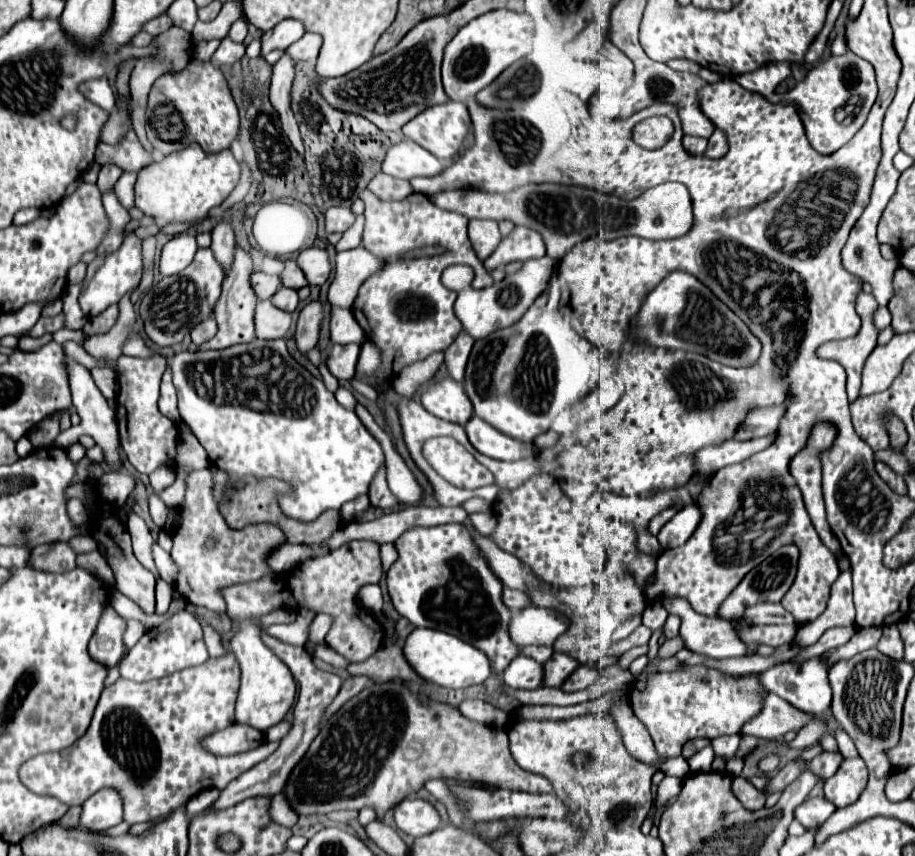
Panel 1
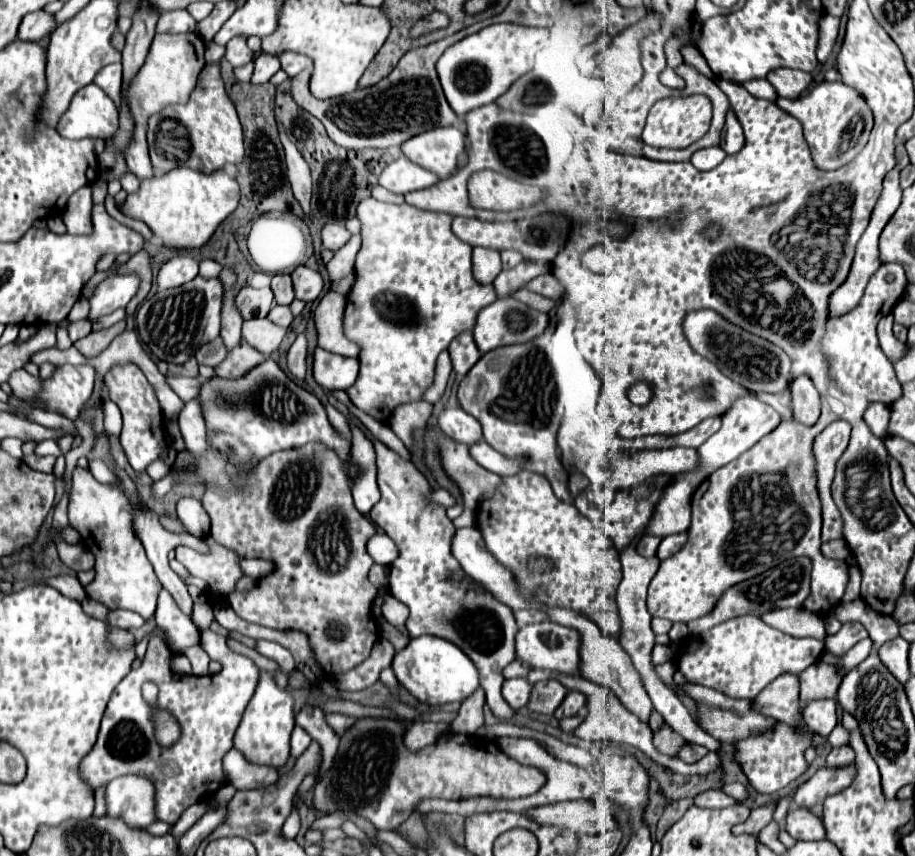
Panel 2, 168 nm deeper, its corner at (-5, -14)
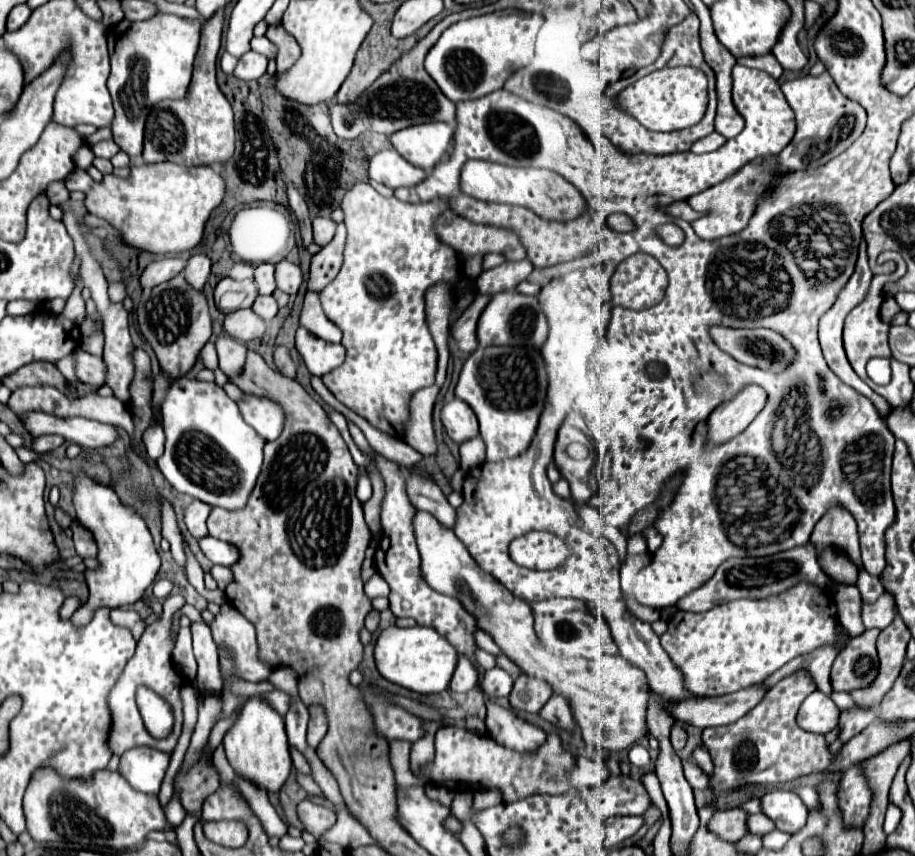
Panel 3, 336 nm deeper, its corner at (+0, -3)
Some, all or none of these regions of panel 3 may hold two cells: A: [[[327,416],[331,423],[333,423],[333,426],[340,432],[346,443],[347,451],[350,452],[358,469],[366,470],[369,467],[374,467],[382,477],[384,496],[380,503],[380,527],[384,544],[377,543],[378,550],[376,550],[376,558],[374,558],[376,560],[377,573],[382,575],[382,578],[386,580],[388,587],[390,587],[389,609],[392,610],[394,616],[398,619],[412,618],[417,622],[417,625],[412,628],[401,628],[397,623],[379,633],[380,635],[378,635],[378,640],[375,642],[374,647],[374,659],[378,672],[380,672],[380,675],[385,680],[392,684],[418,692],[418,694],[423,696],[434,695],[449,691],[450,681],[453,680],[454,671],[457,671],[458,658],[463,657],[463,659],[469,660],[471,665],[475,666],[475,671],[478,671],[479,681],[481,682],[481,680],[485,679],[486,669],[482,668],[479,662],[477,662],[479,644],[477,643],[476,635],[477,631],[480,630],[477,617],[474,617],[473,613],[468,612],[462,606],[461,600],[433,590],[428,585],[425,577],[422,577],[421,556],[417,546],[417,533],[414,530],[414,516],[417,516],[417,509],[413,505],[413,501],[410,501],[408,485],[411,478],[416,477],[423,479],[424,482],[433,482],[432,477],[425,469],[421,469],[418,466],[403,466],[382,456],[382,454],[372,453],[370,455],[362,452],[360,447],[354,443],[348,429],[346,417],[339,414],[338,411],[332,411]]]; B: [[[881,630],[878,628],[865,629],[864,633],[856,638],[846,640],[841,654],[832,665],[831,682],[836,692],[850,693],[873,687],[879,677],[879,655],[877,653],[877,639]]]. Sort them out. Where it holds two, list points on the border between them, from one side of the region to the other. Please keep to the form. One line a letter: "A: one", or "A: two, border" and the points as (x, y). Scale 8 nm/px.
A: two, border (417, 625), (426, 625), (436, 629), (453, 645), (459, 656)
B: one

